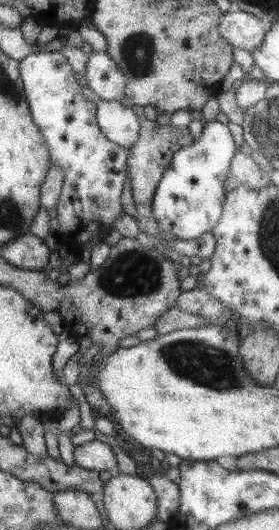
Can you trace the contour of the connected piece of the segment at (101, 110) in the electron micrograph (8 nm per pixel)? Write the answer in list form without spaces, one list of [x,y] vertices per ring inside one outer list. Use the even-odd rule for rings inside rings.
[[[87,86],[80,87],[80,94],[96,106],[96,123],[102,135],[110,142],[130,149],[137,140],[139,118],[123,101],[105,101],[97,97]]]

